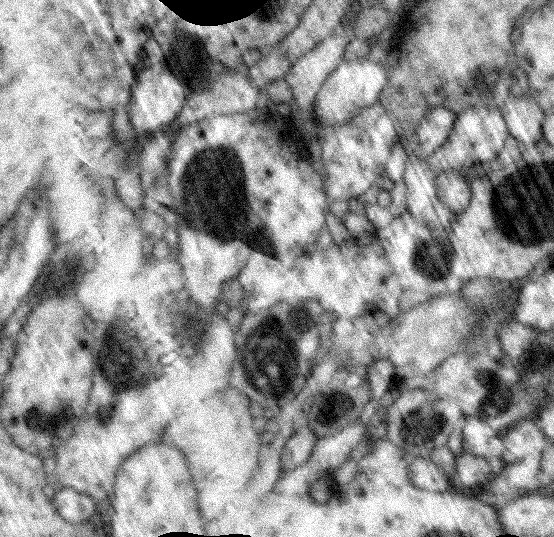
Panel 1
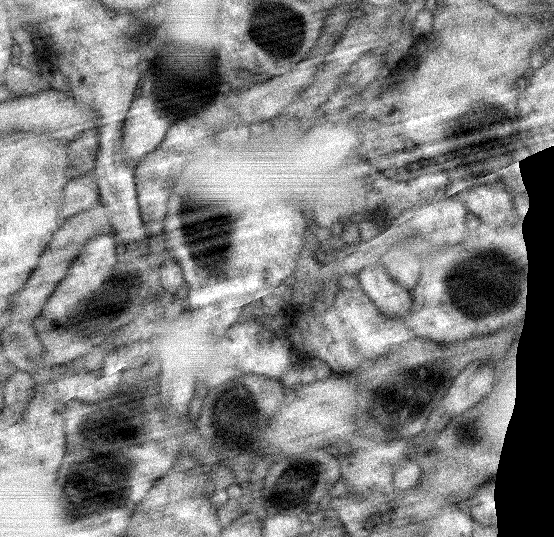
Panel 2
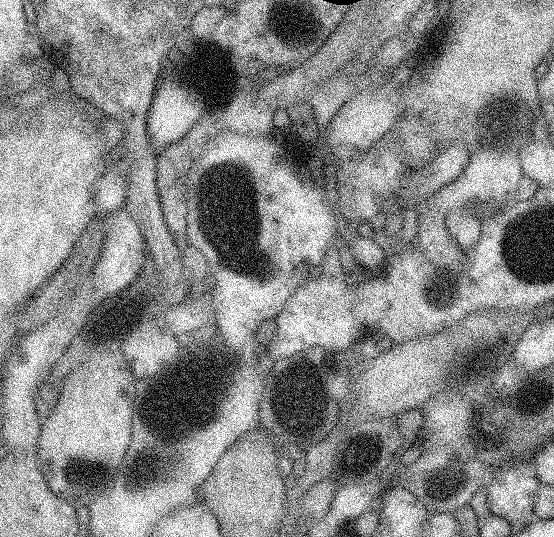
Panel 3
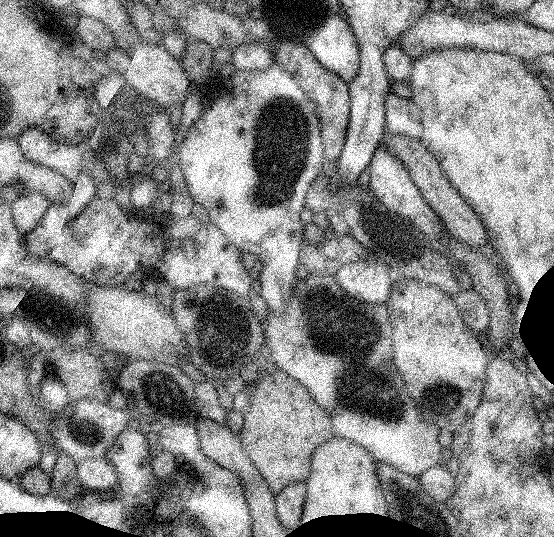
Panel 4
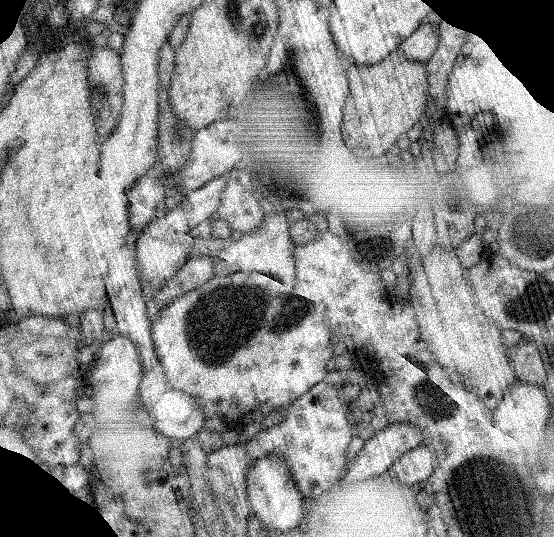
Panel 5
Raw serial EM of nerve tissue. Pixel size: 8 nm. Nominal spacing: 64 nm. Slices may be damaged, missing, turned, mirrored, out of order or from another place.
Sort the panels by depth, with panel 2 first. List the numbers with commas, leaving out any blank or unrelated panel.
2, 4, 3, 1, 5

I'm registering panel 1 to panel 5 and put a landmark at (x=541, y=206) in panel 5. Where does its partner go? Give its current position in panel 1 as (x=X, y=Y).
(x=412, y=451)

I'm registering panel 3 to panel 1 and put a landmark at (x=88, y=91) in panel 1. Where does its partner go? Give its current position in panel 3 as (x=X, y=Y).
(x=110, y=94)

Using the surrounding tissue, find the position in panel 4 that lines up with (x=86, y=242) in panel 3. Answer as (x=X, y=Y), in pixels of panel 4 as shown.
(x=425, y=164)

